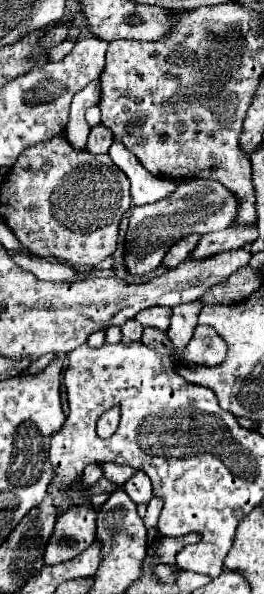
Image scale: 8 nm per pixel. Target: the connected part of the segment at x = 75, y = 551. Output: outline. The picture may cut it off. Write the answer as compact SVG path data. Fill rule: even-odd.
M71 506L57 516L55 530L45 546L45 564L55 566L79 556L95 542L95 510Z

